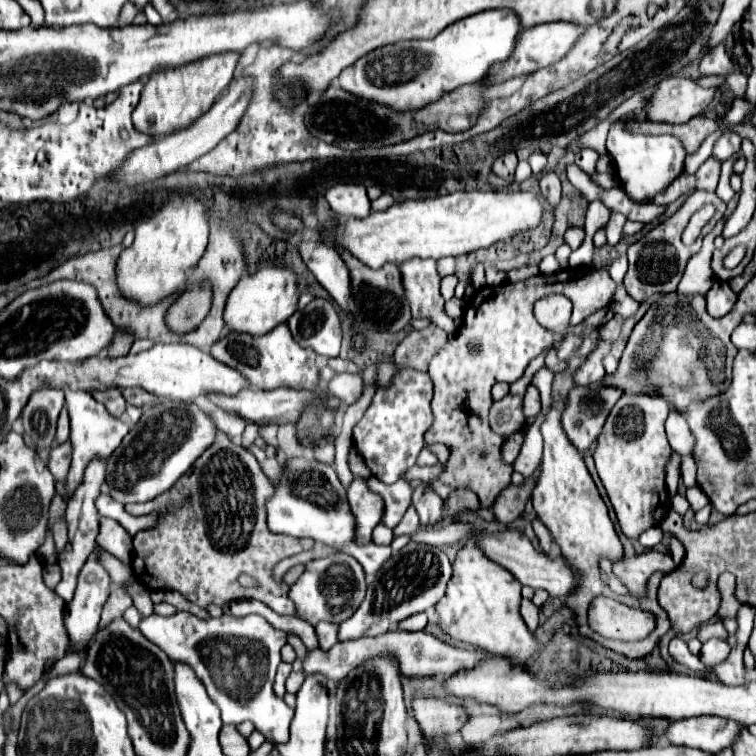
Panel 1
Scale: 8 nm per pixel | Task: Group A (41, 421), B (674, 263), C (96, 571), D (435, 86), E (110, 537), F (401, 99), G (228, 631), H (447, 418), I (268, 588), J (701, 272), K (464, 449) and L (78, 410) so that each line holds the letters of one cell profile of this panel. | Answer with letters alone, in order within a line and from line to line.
A
B
C
D F
E
G
H K
I
J
L

